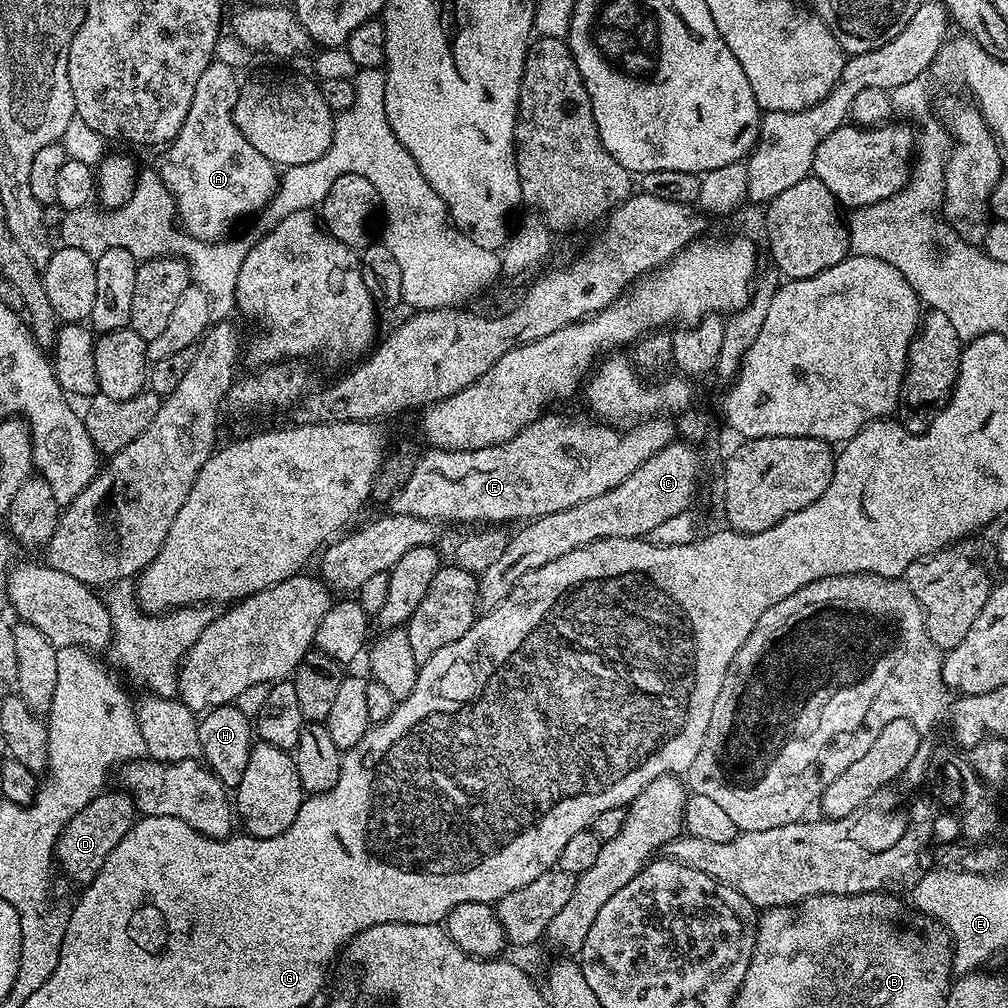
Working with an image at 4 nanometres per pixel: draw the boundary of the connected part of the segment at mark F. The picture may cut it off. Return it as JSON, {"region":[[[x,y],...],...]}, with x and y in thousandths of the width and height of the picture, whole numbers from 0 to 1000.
{"region":[[[537,412],[536,416],[531,417],[526,423],[522,423],[510,435],[506,435],[494,442],[482,442],[478,446],[458,446],[457,448],[444,448],[440,444],[422,447],[417,455],[413,457],[411,470],[407,470],[403,482],[399,482],[388,497],[388,507],[399,512],[414,512],[420,516],[430,518],[438,518],[437,516],[480,516],[476,518],[500,518],[496,516],[523,518],[533,516],[535,512],[550,510],[554,506],[562,506],[573,498],[581,498],[585,494],[593,494],[593,490],[601,490],[601,486],[613,482],[613,478],[621,478],[621,474],[625,474],[625,470],[629,470],[629,466],[633,466],[633,462],[637,462],[637,458],[641,458],[641,454],[649,454],[649,450],[653,450],[653,446],[657,446],[662,440],[668,439],[670,433],[667,432],[671,429],[670,423],[665,418],[655,417],[663,415],[640,415],[616,427],[606,420],[592,419],[587,415],[582,415],[583,417],[570,417],[567,413],[544,412]]]}

